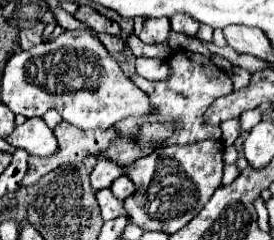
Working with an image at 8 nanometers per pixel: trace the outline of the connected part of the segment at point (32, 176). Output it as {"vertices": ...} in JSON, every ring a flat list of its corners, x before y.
{"vertices":[[60,121,54,129,58,137,58,153,56,157,50,157,48,161,32,161,28,159,28,173,22,181,22,185,32,185,36,183,42,175,48,171,60,167,60,165,76,165,84,161,90,155,100,155,104,153,116,139,118,131,106,129,106,131,80,131,68,121]]}

